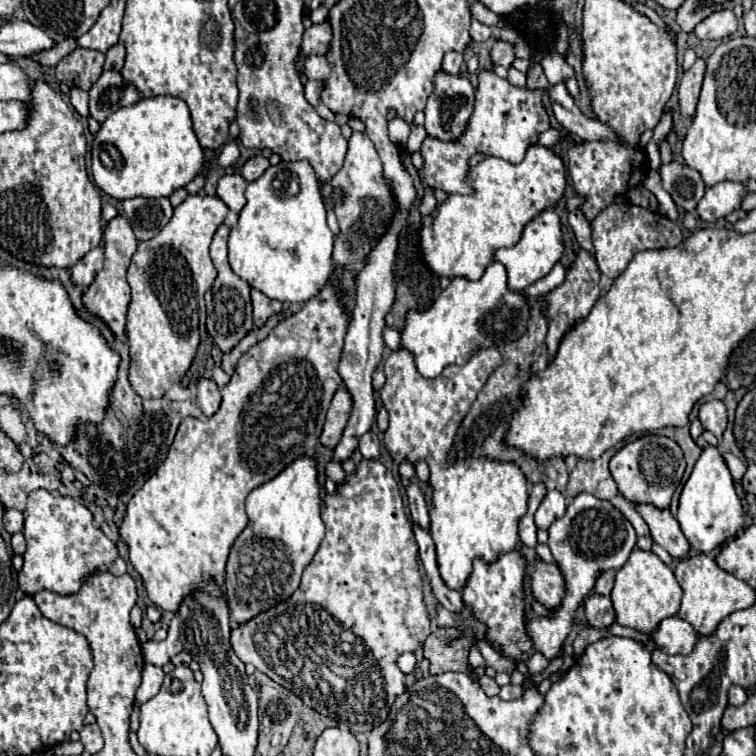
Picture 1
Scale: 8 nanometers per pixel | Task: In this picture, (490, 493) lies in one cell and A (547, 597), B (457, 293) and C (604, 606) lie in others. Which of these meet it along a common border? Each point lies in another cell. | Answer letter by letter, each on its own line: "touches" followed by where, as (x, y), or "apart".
A: apart
B: touches (447, 365)
C: apart

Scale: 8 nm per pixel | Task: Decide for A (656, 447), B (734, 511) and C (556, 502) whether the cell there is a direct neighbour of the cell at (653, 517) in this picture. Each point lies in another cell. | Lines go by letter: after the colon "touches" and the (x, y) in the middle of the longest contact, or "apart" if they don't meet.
A: touches (651, 505)
B: touches (682, 531)
C: apart

